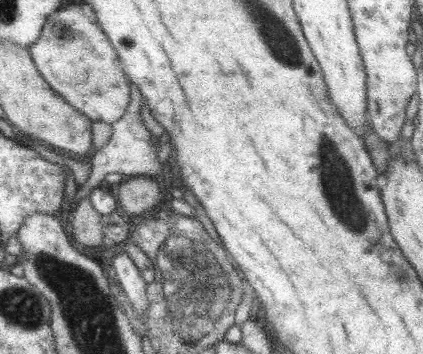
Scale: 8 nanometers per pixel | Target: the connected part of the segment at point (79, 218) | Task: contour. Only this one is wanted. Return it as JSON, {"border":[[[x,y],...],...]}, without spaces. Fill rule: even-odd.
{"border":[[[89,196],[81,199],[73,214],[72,233],[75,240],[85,247],[103,244],[101,217],[102,215],[92,207]]]}

